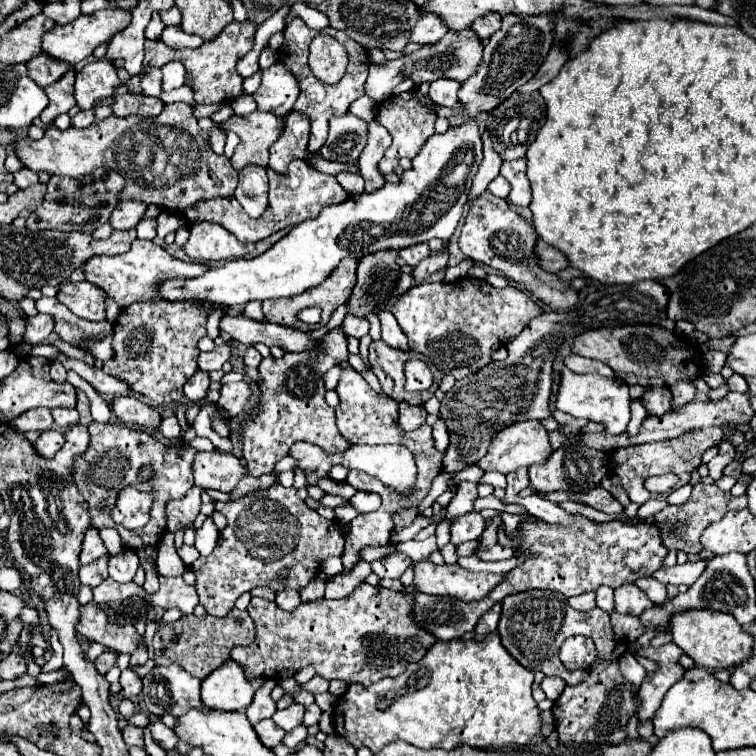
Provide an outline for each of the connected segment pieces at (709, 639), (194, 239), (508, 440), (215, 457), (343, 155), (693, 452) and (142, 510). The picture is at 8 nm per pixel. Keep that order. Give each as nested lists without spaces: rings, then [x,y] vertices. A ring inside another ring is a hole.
[[[698,610],[698,612],[682,612],[672,618],[670,634],[674,642],[688,654],[696,666],[710,670],[732,670],[740,666],[744,660],[752,656],[754,636],[748,634],[732,614],[722,614],[714,610]]]
[[[196,222],[190,226],[190,240],[184,246],[192,260],[222,260],[250,256],[254,244],[242,244],[216,222]]]
[[[516,422],[514,426],[508,426],[506,430],[500,430],[498,436],[494,436],[494,444],[490,446],[486,458],[478,462],[478,466],[484,472],[502,472],[502,474],[512,474],[520,468],[530,468],[530,466],[542,466],[546,460],[552,456],[554,448],[548,438],[548,430],[538,422]]]
[[[212,450],[198,452],[194,458],[194,482],[198,488],[232,492],[242,476],[244,464],[234,454],[222,454],[218,450]]]
[[[350,112],[330,120],[330,134],[320,156],[336,162],[356,162],[368,142],[368,124]]]
[[[710,426],[710,428],[702,428],[702,430],[692,430],[692,432],[686,432],[684,436],[680,438],[674,438],[674,440],[664,440],[664,442],[650,442],[650,444],[636,444],[636,446],[628,446],[628,448],[618,448],[614,452],[614,458],[610,458],[610,466],[612,466],[612,472],[616,472],[622,480],[622,486],[624,490],[628,492],[630,500],[636,502],[636,504],[644,504],[652,498],[652,492],[648,492],[644,488],[644,480],[652,474],[668,474],[668,472],[674,472],[678,474],[680,482],[678,482],[678,488],[688,484],[690,482],[690,476],[692,472],[696,470],[696,466],[700,466],[702,462],[702,454],[718,444],[722,440],[722,430],[718,430],[716,426]]]
[[[126,486],[118,492],[110,516],[116,524],[122,524],[128,530],[144,528],[150,520],[152,504],[154,504],[154,494],[142,494],[134,486]]]

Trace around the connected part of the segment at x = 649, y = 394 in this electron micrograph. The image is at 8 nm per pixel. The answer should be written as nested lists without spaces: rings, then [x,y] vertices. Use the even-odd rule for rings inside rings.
[[[646,388],[642,396],[642,406],[646,408],[648,416],[668,414],[672,410],[672,394],[666,388]]]

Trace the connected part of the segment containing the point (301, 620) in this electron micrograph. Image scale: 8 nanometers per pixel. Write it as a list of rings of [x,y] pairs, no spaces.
[[[370,584],[358,586],[352,596],[342,600],[322,598],[316,602],[304,602],[294,612],[286,612],[278,608],[276,602],[270,602],[266,598],[252,598],[248,606],[248,614],[256,624],[256,640],[246,648],[232,650],[232,660],[244,666],[248,678],[268,676],[272,680],[284,680],[294,676],[300,668],[312,666],[316,674],[326,680],[344,680],[346,684],[372,686],[378,680],[400,676],[408,664],[422,660],[422,656],[426,656],[430,646],[438,642],[434,634],[430,634],[428,630],[420,628],[414,622],[412,606],[414,600],[410,598],[410,594],[394,592]]]

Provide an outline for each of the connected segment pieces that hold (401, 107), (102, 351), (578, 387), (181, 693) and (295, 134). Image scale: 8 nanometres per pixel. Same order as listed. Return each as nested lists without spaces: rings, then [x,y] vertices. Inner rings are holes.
[[[418,88],[410,90],[410,92],[402,92],[402,94],[396,94],[396,96],[390,96],[386,102],[382,102],[378,106],[378,114],[376,114],[376,122],[382,124],[390,136],[392,136],[392,144],[390,148],[386,150],[382,162],[380,162],[380,170],[382,174],[390,174],[398,168],[400,164],[400,158],[416,158],[420,148],[424,146],[424,140],[434,134],[434,122],[436,122],[436,112],[432,106],[424,106],[422,102],[422,94]]]
[[[46,296],[36,300],[36,308],[38,312],[46,312],[54,316],[56,332],[64,342],[78,346],[78,348],[86,348],[102,364],[112,358],[112,324],[108,320],[100,324],[80,320],[66,306],[62,306],[56,298],[46,298]],[[100,334],[104,334],[102,340],[98,340]]]
[[[562,370],[562,382],[556,398],[556,408],[562,412],[568,412],[576,418],[586,418],[590,422],[602,424],[604,434],[618,436],[626,432],[626,426],[630,422],[630,394],[628,384],[618,378],[604,378],[600,374],[574,374],[572,370]]]
[[[178,664],[154,666],[154,670],[148,672],[142,682],[142,700],[148,712],[158,718],[164,714],[182,716],[192,708],[204,708],[200,700],[202,680],[194,678]]]
[[[290,112],[286,118],[286,128],[278,142],[270,148],[270,162],[268,168],[272,168],[276,174],[286,174],[288,164],[296,158],[308,158],[308,136],[310,136],[310,118],[302,112]]]

